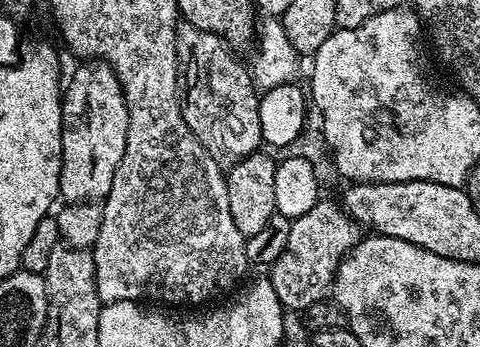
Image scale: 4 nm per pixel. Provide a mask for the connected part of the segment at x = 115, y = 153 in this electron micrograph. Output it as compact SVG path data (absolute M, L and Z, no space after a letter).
M101 60L82 62L67 79L62 94L62 165L60 166L61 199L68 204L88 204L105 201L112 190L112 178L120 158L124 158L124 146L128 142L128 106L122 97L122 87L110 65Z

